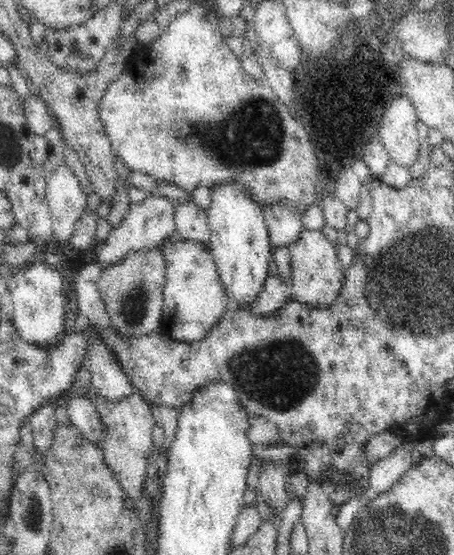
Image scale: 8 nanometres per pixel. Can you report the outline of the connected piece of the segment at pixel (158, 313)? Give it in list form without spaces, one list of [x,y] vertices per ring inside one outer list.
[[[160,247],[133,250],[121,262],[103,269],[99,293],[110,318],[110,326],[121,334],[143,335],[162,330],[167,258]]]

